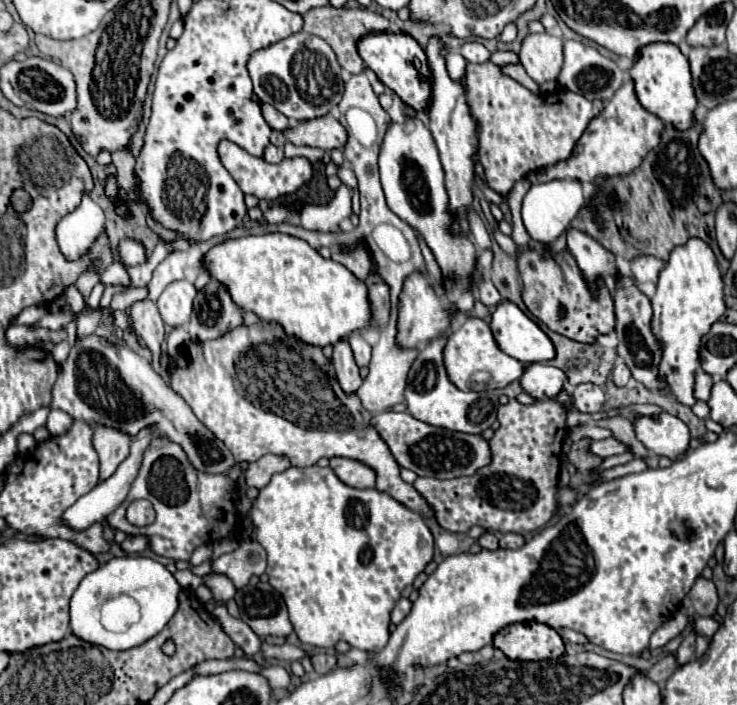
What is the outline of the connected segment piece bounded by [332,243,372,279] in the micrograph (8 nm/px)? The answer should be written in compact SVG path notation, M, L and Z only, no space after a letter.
M362 243L356 249L356 253L332 253L332 259L348 267L358 279L366 279L372 271L372 257Z

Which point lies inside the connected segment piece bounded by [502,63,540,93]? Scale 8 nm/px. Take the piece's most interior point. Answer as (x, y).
(515, 70)

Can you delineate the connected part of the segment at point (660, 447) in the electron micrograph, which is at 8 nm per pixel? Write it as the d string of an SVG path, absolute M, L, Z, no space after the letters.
M670 413L658 417L640 417L634 423L636 437L656 455L672 461L682 459L690 449L690 429L684 421Z

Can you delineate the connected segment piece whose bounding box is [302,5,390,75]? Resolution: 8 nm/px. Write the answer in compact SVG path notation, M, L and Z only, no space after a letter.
M330 5L326 7L314 7L310 9L304 17L304 31L310 33L310 35L318 35L322 37L336 53L338 57L338 63L342 65L342 69L346 73L362 73L366 69L362 57L358 55L358 39L370 35L370 33L382 33L382 31L390 31L390 21L384 19L382 15L378 13L372 13L370 9L364 9L364 7L354 7L354 9L334 9Z

